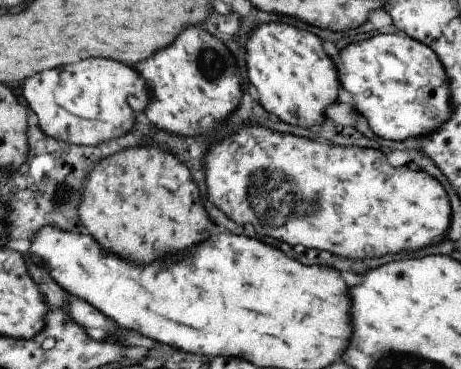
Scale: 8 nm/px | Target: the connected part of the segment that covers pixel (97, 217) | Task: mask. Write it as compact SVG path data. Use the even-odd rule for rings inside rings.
M130 147L100 159L84 177L78 221L100 247L138 263L206 239L208 217L188 169L160 147Z

